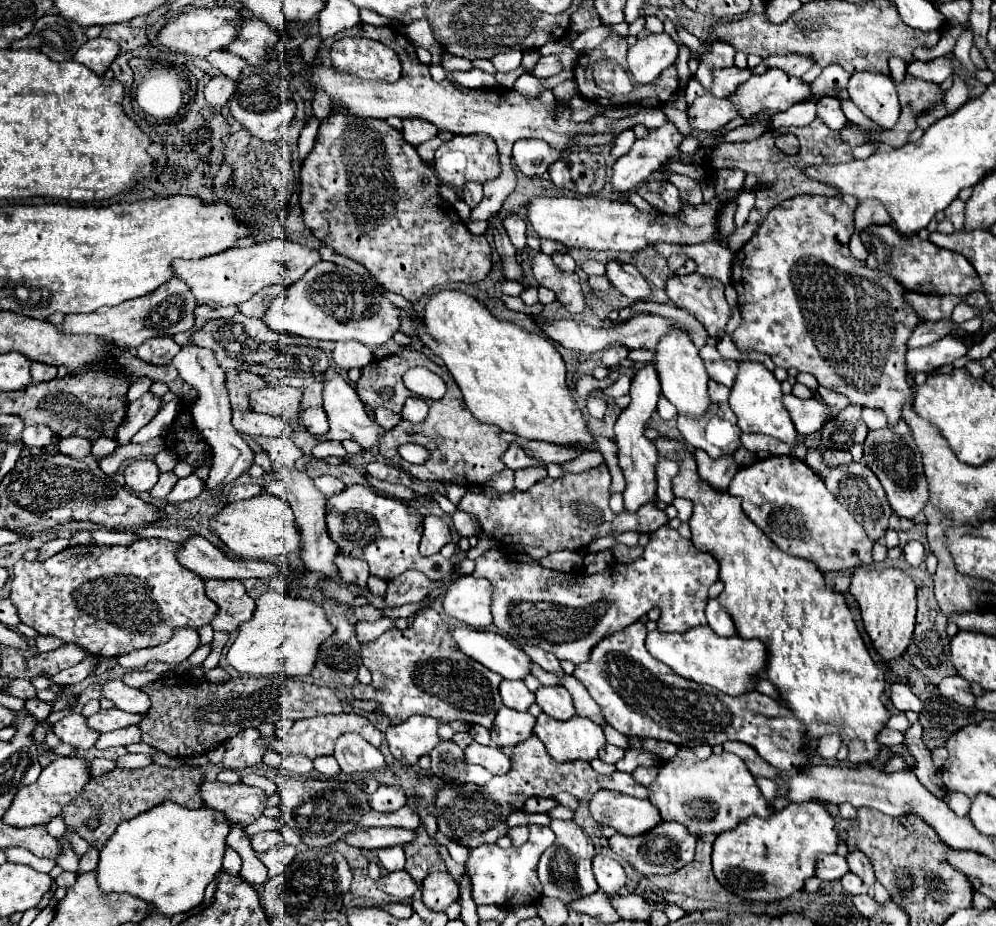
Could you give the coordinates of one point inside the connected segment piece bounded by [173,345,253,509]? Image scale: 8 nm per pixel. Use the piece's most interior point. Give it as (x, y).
(232, 456)

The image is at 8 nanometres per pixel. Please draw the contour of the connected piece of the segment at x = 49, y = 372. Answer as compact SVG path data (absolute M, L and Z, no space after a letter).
M32 362L31 376L35 383L43 383L43 381L51 381L57 377L57 367L45 365L45 363Z

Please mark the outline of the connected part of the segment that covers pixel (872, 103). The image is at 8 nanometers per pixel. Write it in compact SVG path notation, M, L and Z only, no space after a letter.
M881 73L851 75L847 85L849 99L881 129L891 129L899 119L899 99L891 77Z

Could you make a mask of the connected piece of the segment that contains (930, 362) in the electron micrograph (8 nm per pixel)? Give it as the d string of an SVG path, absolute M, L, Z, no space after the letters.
M953 335L939 339L927 347L907 351L907 371L923 371L931 373L943 365L951 365L957 359L965 357L967 343Z

